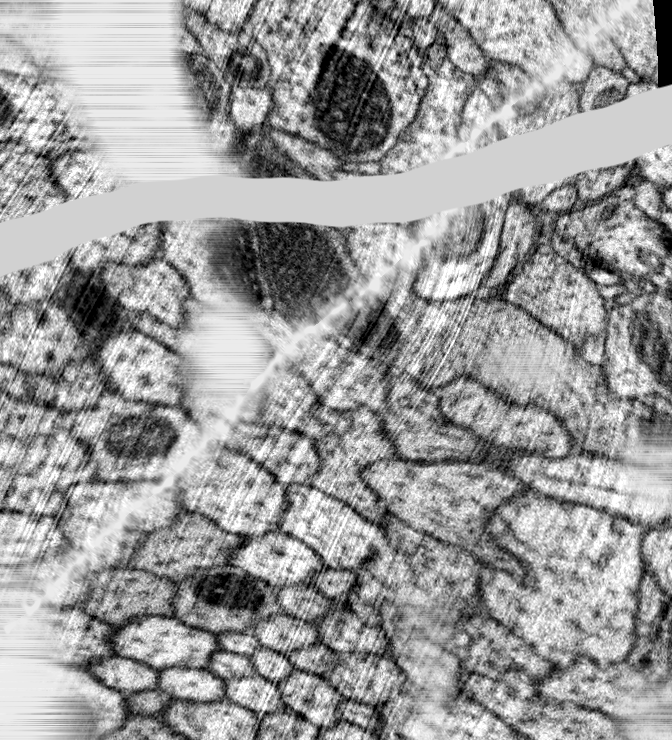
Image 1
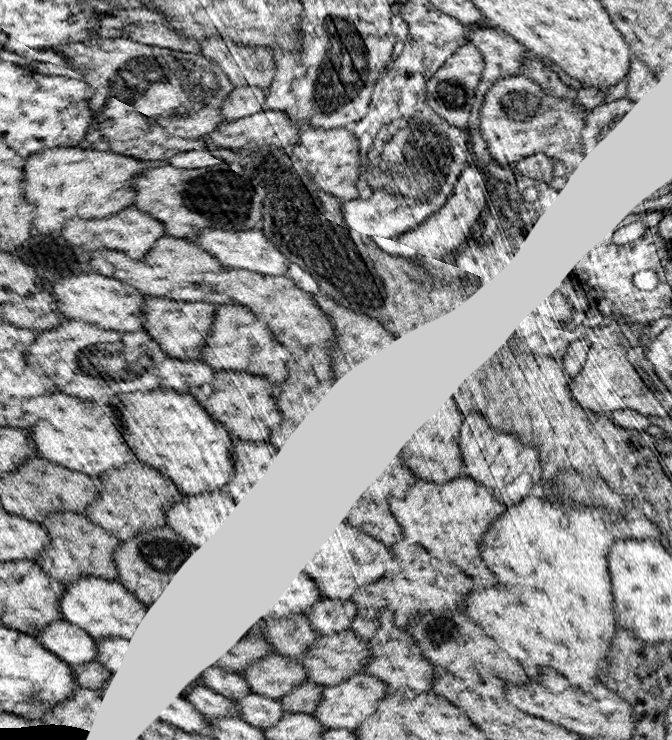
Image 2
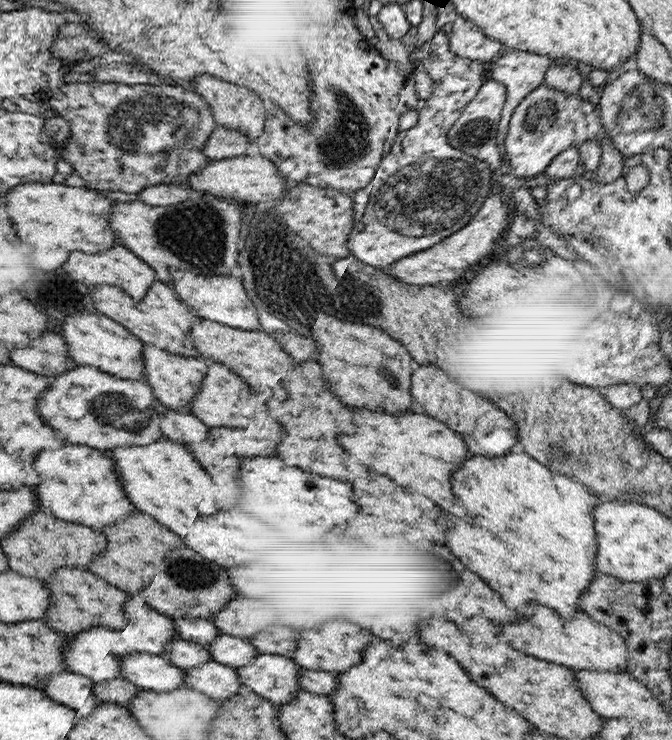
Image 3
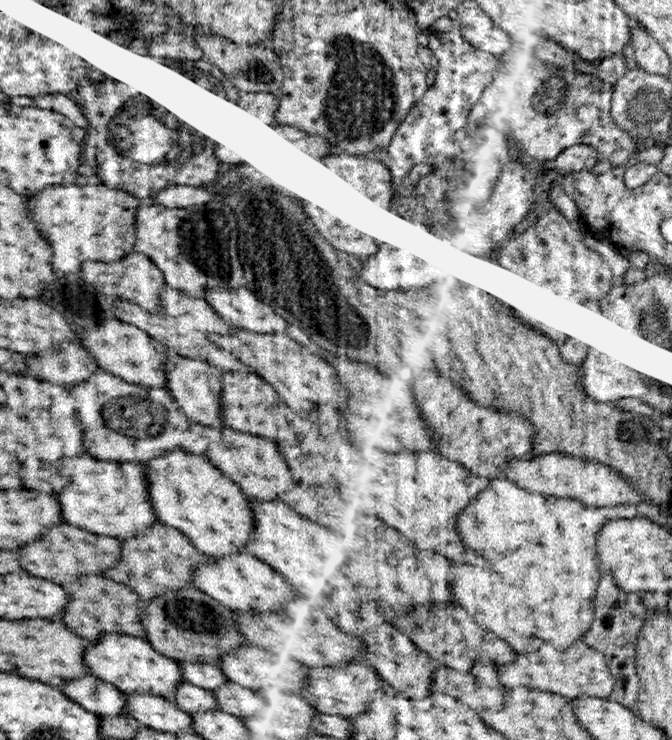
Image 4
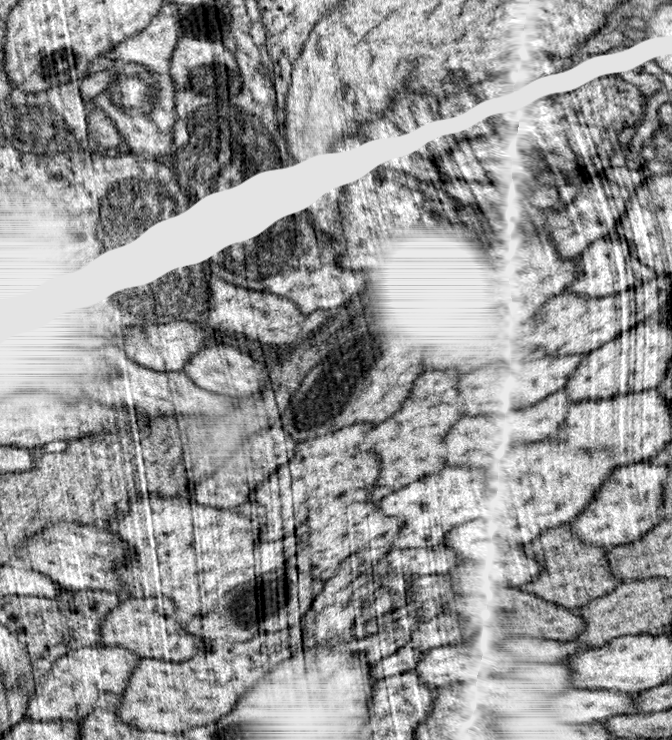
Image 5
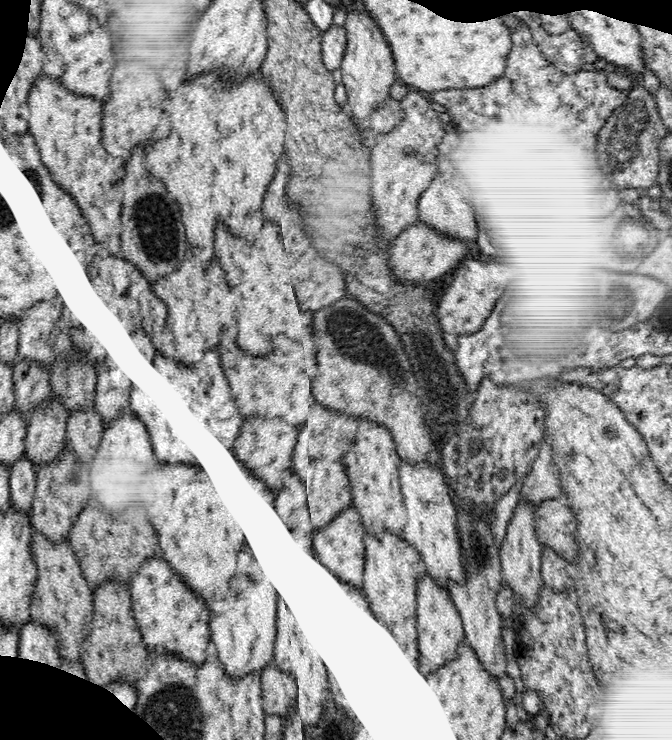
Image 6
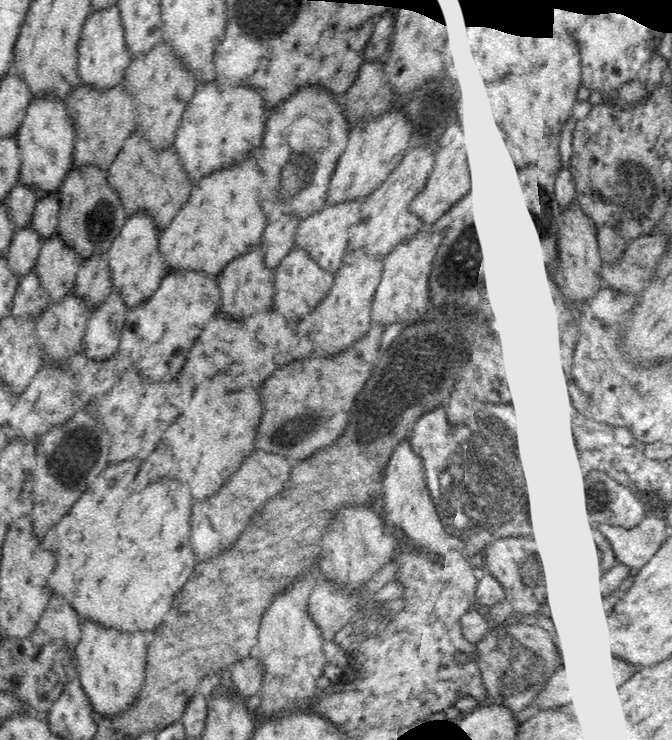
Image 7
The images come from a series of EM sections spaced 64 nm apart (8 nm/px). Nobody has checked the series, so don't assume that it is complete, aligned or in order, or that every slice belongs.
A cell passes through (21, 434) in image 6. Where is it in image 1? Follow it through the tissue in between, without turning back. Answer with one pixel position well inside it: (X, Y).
(273, 665)

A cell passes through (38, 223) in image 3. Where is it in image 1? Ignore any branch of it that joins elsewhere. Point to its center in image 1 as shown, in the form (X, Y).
(107, 182)

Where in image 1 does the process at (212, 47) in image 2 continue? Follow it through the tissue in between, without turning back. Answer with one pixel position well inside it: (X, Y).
(242, 58)

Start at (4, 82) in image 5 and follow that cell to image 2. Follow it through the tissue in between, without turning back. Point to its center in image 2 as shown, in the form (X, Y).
(642, 87)

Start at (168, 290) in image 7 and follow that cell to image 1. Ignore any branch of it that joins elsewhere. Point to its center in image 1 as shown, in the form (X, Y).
(338, 536)

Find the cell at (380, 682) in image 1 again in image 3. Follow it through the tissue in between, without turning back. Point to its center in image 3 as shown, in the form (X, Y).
(337, 645)

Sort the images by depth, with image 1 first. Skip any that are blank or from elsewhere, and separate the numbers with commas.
1, 4, 2, 3, 7, 6, 5

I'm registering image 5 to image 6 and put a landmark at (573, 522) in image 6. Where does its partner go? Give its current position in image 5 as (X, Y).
(395, 84)

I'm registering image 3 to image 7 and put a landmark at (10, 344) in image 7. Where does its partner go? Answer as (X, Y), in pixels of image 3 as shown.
(310, 649)

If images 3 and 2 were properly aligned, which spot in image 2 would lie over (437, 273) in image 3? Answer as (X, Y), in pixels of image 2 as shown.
(442, 275)

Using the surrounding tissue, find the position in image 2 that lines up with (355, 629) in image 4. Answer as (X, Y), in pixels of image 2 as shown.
(376, 643)

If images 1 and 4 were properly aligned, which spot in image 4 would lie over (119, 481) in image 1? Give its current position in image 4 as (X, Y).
(125, 459)

